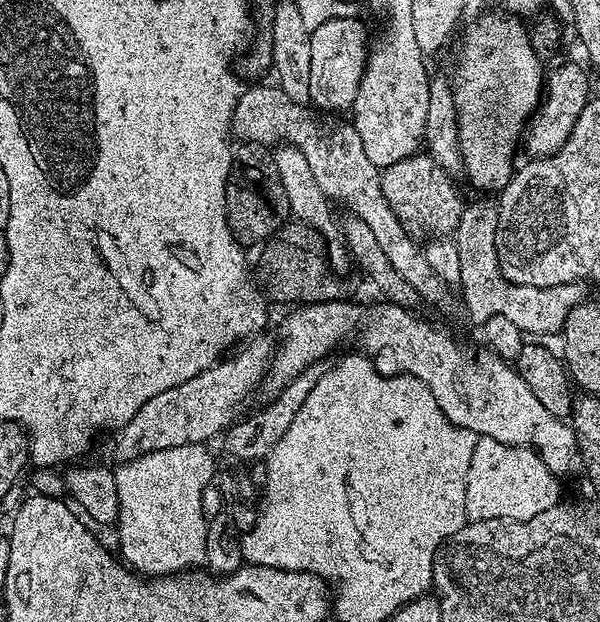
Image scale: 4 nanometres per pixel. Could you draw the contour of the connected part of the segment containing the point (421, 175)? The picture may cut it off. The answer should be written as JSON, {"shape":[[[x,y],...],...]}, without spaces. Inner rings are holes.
{"shape":[[[423,151],[409,159],[401,159],[401,163],[393,163],[379,175],[381,191],[389,207],[412,235],[451,235],[458,229],[465,201],[459,198],[451,181],[454,181],[452,174],[445,172]]]}

